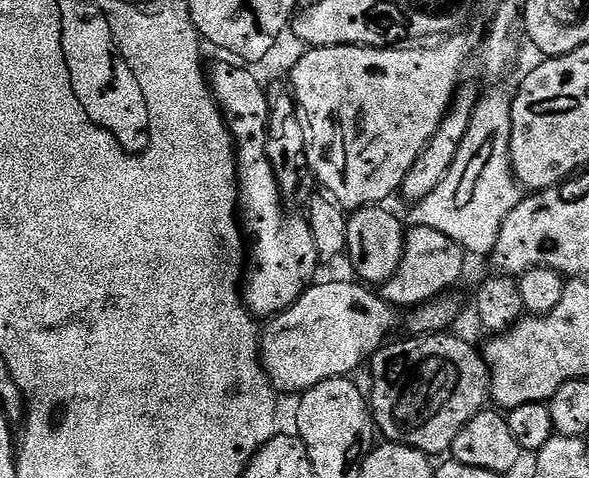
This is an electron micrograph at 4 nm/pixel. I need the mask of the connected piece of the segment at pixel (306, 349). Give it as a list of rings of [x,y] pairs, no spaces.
[[[317,283],[305,288],[304,293],[287,310],[274,315],[264,324],[260,332],[261,365],[273,384],[274,391],[282,396],[300,396],[328,379],[339,379],[352,376],[353,370],[361,362],[368,360],[374,353],[381,350],[390,338],[389,330],[393,327],[394,308],[390,307],[376,290],[353,283]]]

